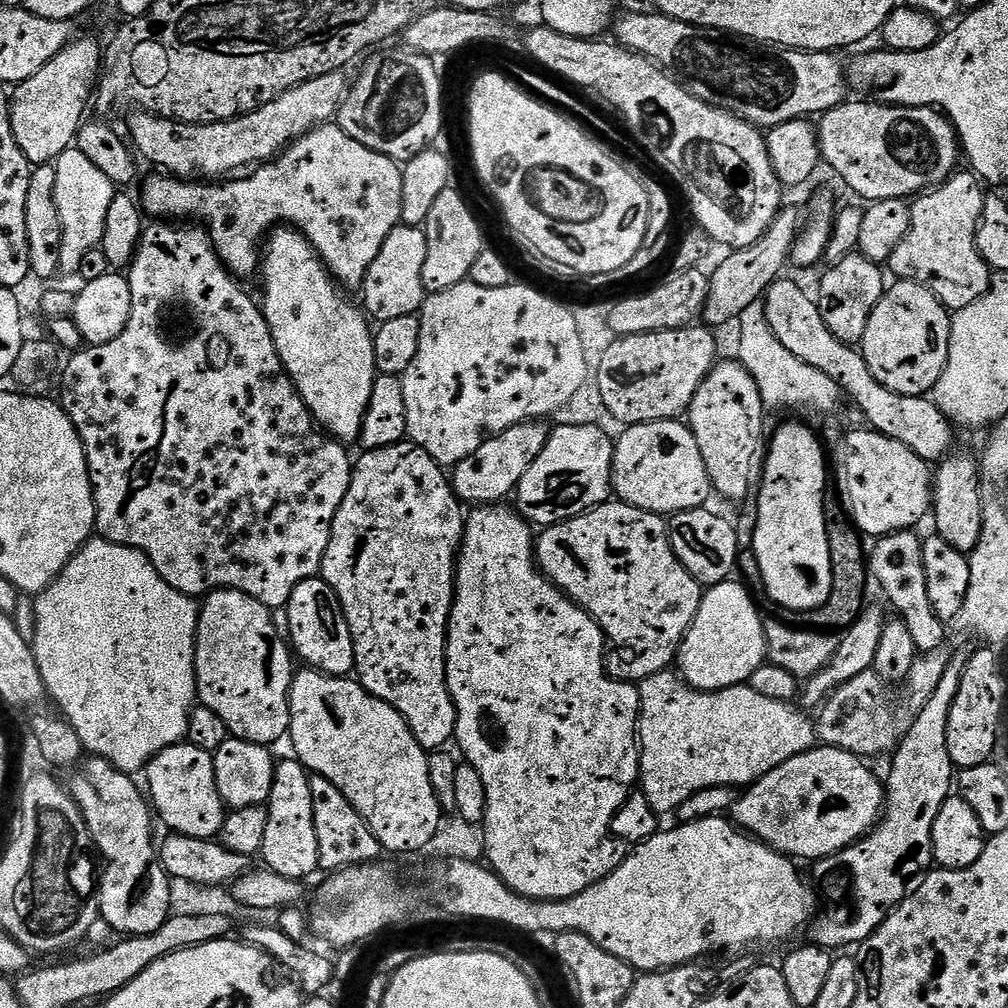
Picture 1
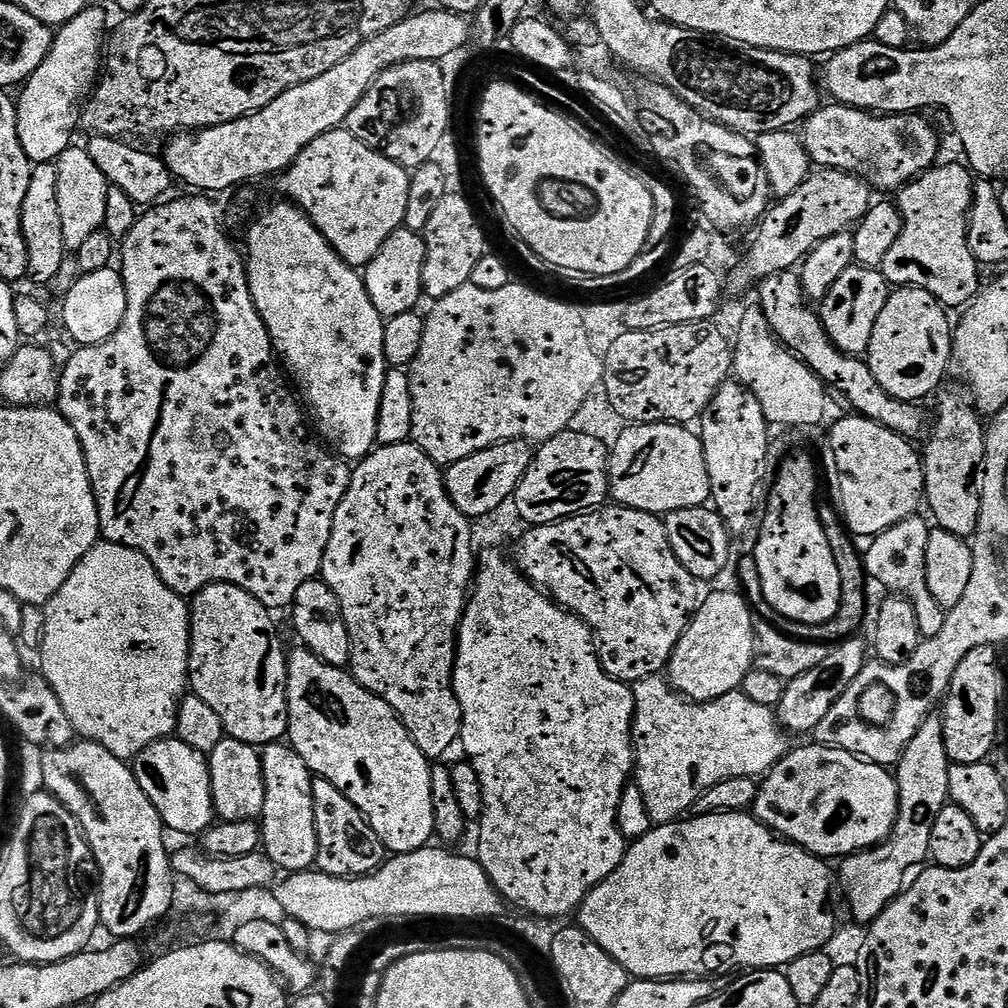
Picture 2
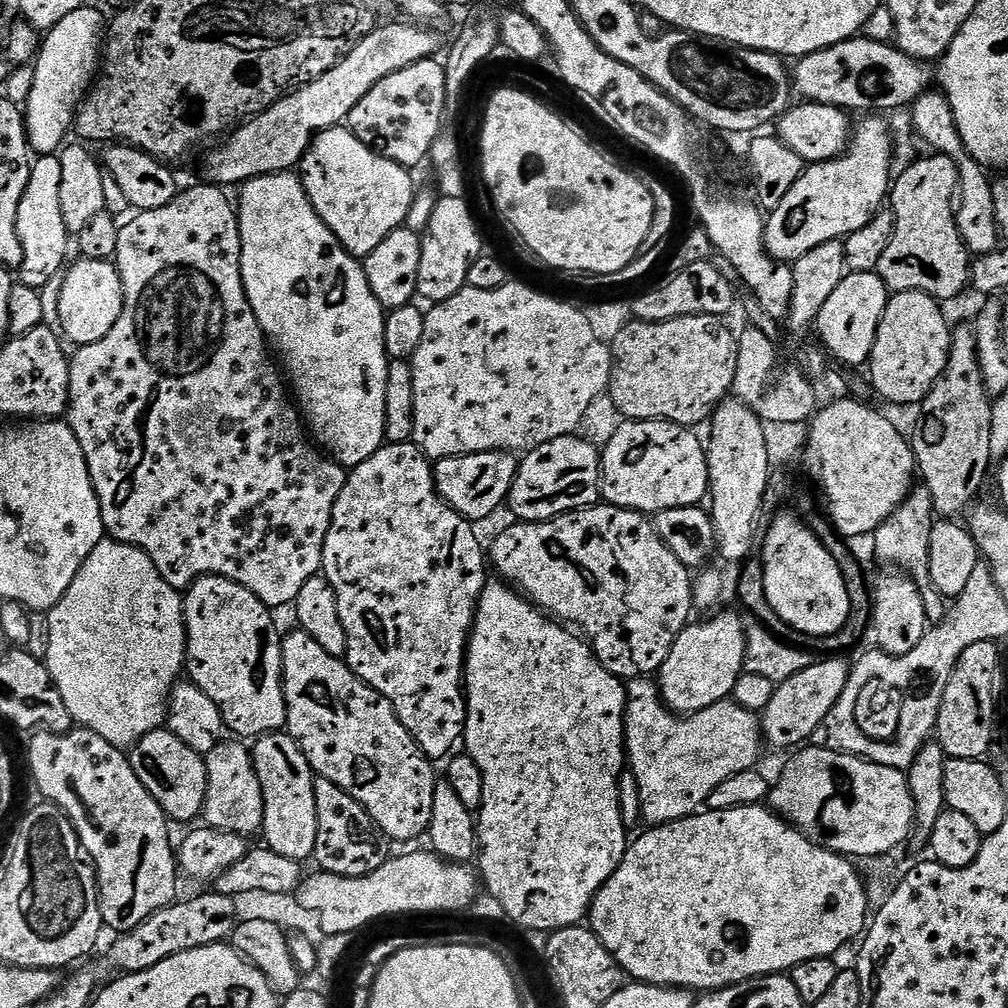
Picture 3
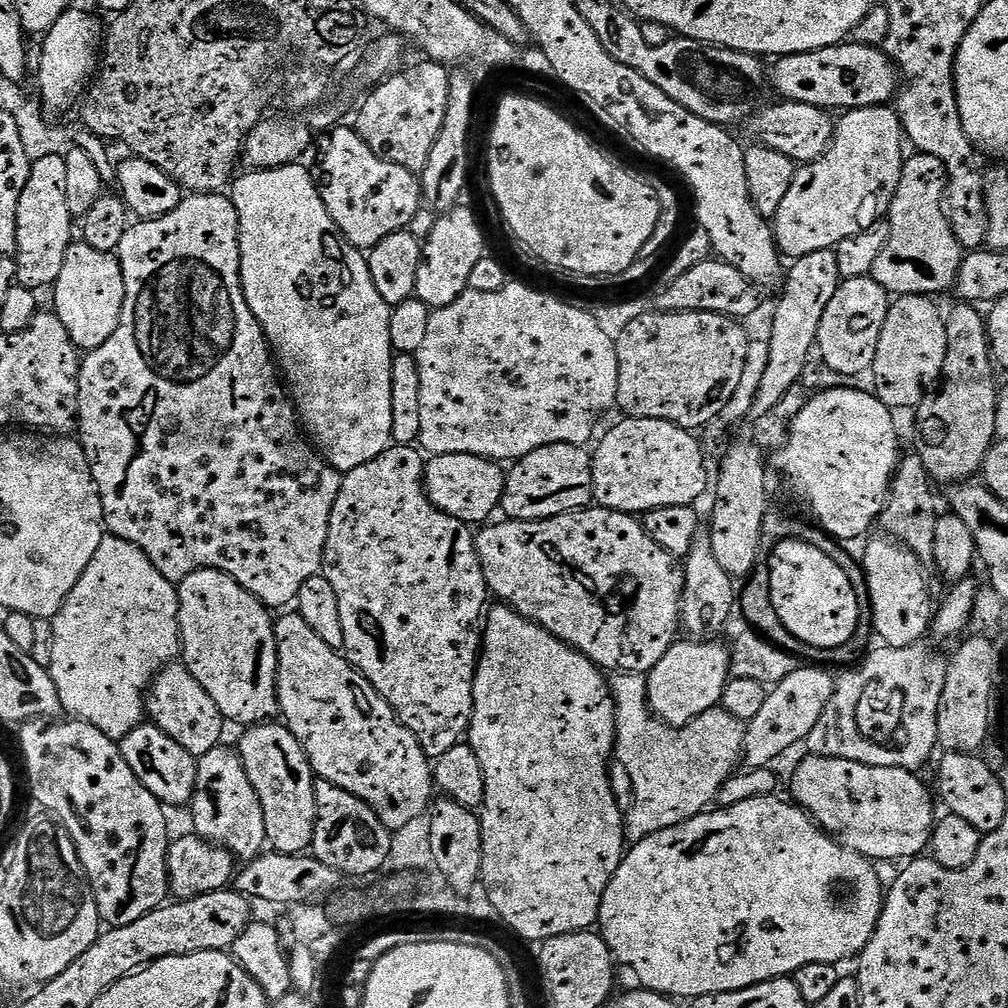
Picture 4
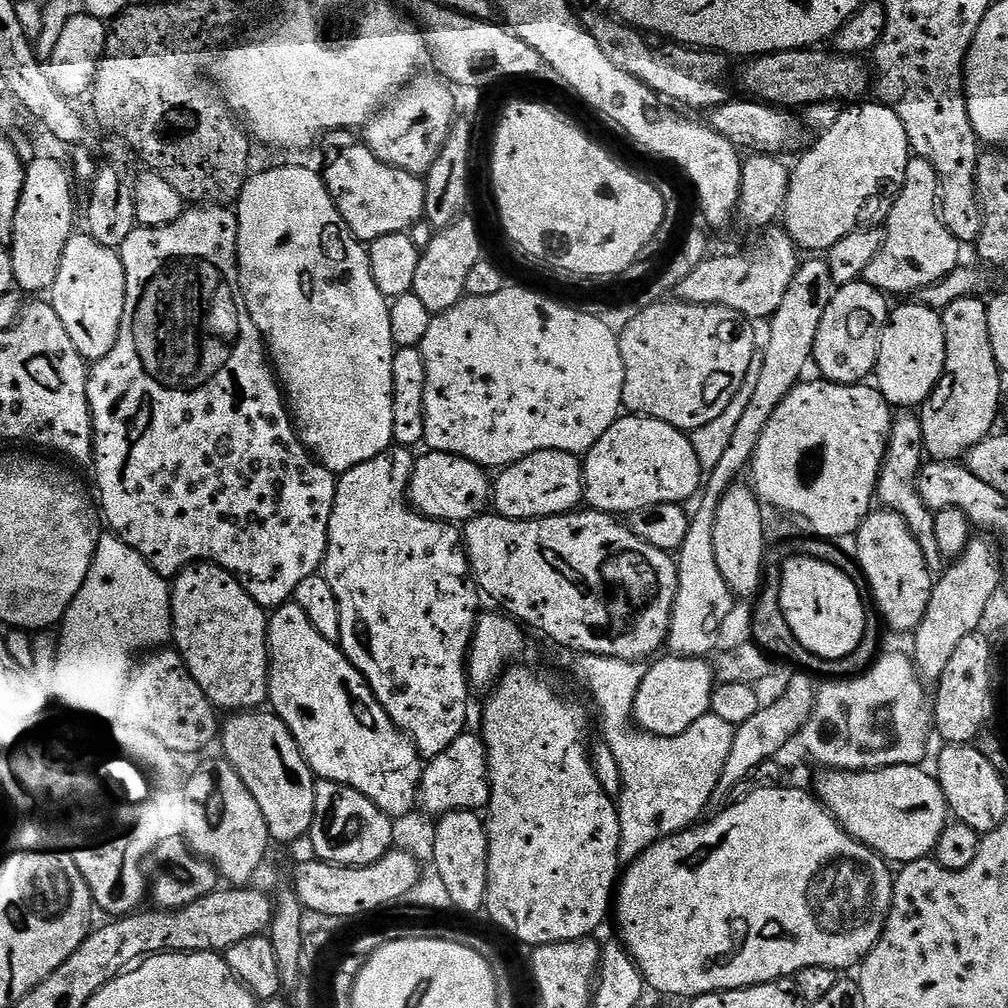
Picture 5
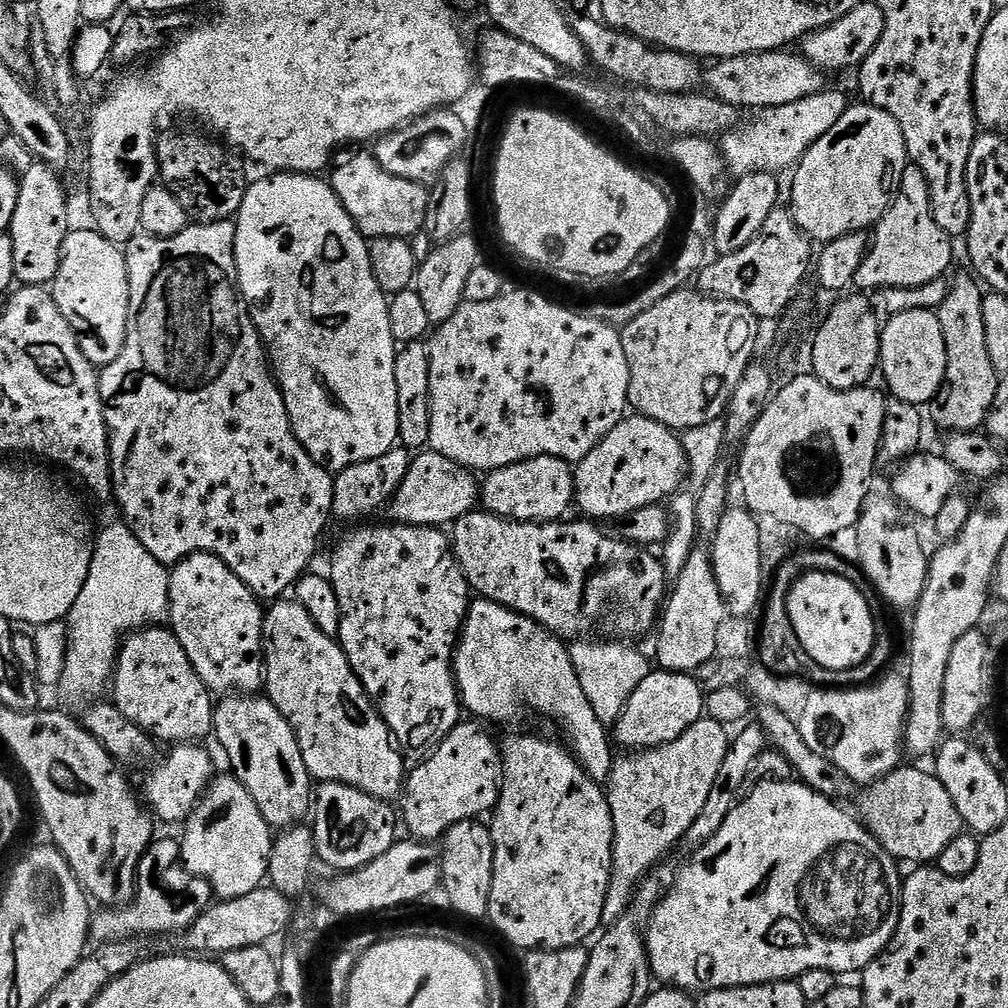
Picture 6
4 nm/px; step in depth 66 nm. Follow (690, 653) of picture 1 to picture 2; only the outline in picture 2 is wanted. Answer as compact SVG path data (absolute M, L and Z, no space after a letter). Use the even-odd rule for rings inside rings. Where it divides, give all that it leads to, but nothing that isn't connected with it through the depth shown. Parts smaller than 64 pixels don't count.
M736 590L712 592L699 601L666 669L667 679L681 696L703 702L717 700L739 689L756 659L754 613L751 611L748 601Z

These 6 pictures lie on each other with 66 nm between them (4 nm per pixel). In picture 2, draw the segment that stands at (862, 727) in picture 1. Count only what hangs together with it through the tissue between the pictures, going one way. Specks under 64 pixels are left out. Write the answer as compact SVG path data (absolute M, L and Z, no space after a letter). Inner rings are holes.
M873 661L865 663L862 673L822 718L812 736L817 744L844 749L869 763L889 767L899 763L918 727L935 708L931 704L930 708L912 708L912 664L903 661L902 668L899 664Z

